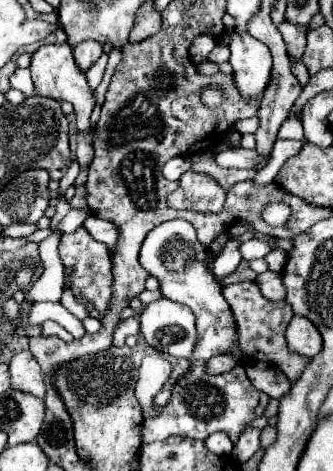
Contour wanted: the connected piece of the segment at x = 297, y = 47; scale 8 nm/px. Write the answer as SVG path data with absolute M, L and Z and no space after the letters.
M287 20L281 22L277 28L283 34L283 40L287 44L289 58L295 60L295 62L299 62L301 56L303 56L303 50L305 50L305 34L307 34L307 30L297 28L297 26L291 26Z

